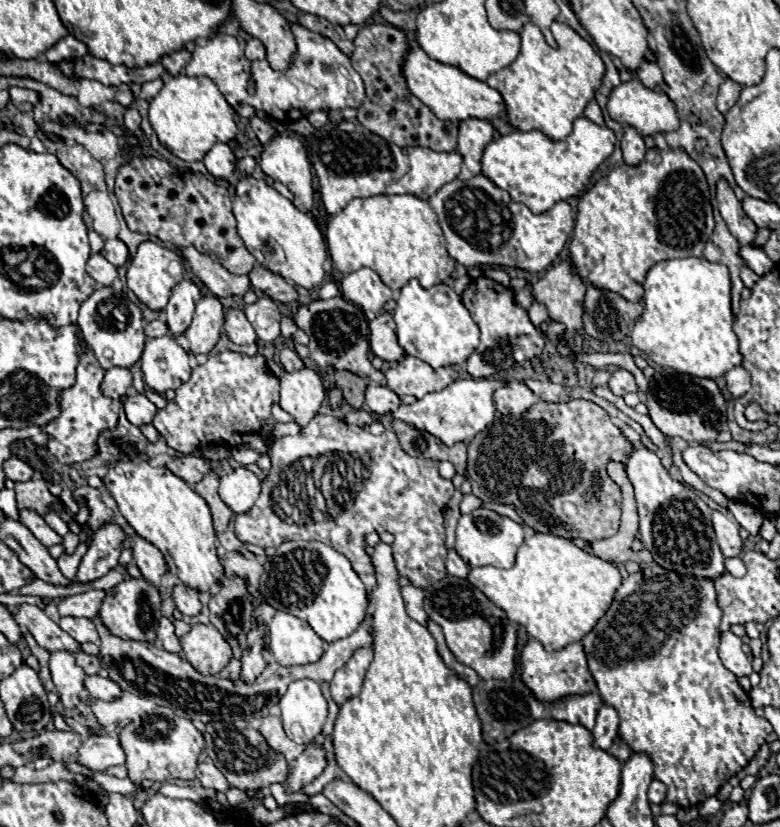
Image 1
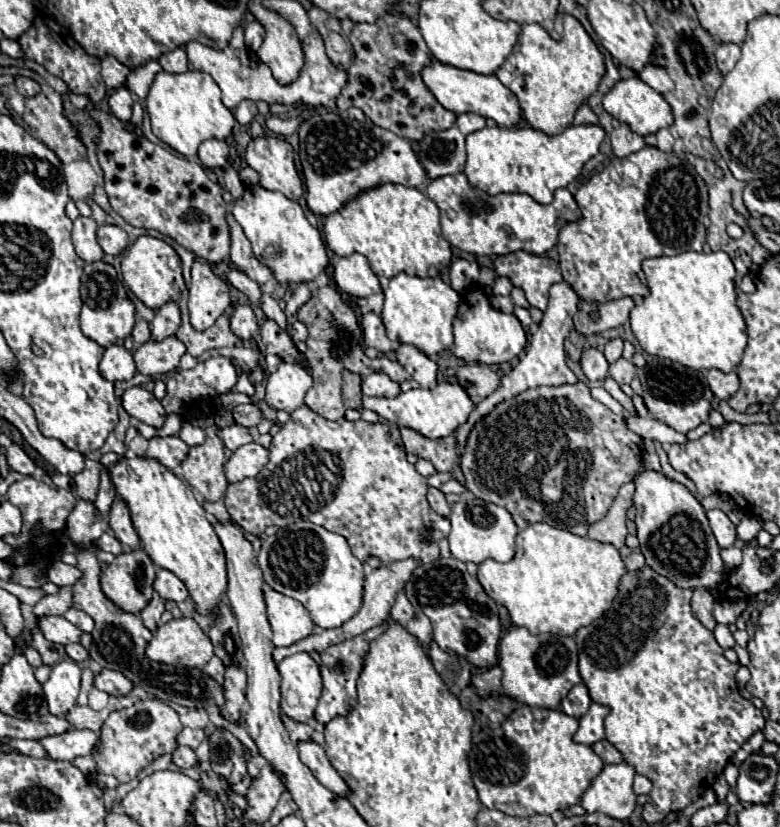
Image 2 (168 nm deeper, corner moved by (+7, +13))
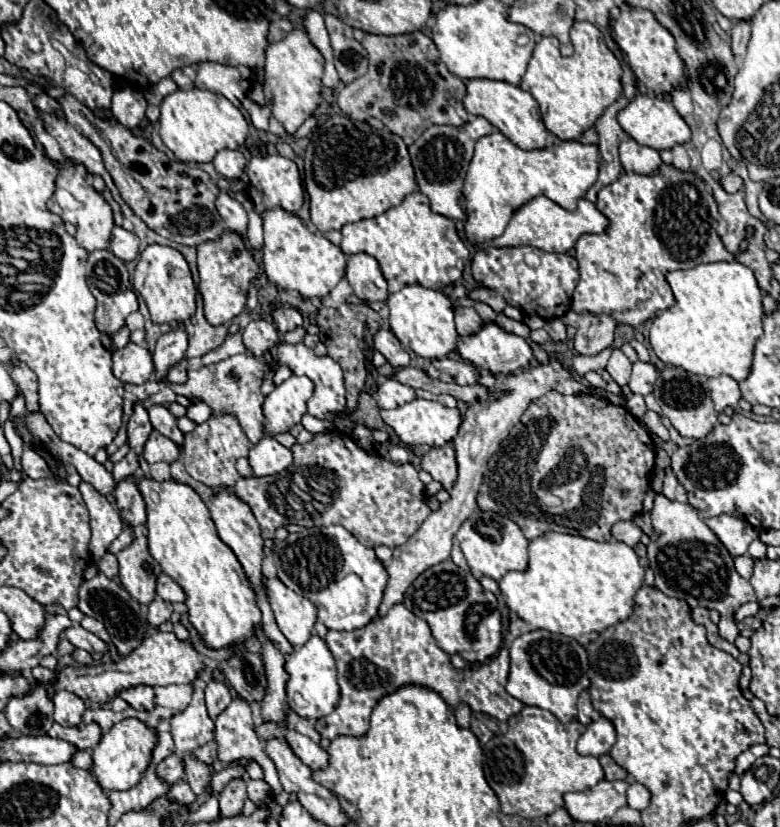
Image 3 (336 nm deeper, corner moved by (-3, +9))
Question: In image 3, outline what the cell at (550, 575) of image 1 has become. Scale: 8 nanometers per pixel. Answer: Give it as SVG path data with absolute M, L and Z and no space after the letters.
M547 532L535 540L529 542L529 566L525 572L507 572L503 576L503 580L499 582L499 588L501 588L501 594L503 594L503 600L505 604L509 606L509 634L513 638L517 638L519 634L525 634L525 632L533 632L533 630L549 630L549 632L557 632L557 634L563 634L563 636L569 636L573 640L577 640L581 646L587 646L589 642L593 642L595 638L599 638L599 634L609 628L609 626L615 626L619 622L625 622L631 614L633 614L633 598L635 598L635 592L643 586L643 576L645 576L645 568L639 564L639 558L635 554L633 548L629 548L627 544L623 542L597 542L597 540L589 540L589 538L583 538L583 536L571 536L571 534L559 534L559 532Z

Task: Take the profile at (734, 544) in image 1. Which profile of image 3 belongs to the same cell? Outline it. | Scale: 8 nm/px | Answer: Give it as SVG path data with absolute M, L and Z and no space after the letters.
M717 516L705 520L707 526L715 532L715 536L723 542L723 546L729 550L729 554L743 556L749 548L749 544L759 536L759 532L745 520L735 518L735 516Z

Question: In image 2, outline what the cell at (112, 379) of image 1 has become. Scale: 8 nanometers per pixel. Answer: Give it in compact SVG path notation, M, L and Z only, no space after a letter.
M109 346L103 354L103 360L99 362L99 372L105 380L117 382L117 380L129 380L137 372L131 352L127 352L123 346Z

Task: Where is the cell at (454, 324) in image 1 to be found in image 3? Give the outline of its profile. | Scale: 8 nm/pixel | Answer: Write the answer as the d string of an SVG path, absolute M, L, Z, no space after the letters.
M419 284L405 286L399 292L389 296L387 306L391 310L389 314L391 332L397 336L397 340L403 344L405 350L411 350L417 356L429 358L429 360L443 358L455 350L457 332L453 322L453 304L445 294L423 288Z

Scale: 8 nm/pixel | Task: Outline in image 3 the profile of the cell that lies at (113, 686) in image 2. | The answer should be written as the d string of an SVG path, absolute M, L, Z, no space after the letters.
M135 686L123 690L119 694L125 702L129 702L135 710L153 710L155 708L155 692L151 686Z

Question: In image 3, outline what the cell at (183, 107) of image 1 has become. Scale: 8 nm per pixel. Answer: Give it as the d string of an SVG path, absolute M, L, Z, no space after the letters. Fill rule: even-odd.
M187 88L169 94L161 102L161 140L181 162L211 162L215 170L227 180L239 180L245 172L245 156L237 150L245 144L249 136L249 124L239 108L235 108L227 98L213 94L209 90ZM229 148L229 150L225 150ZM221 150L221 152L219 152ZM219 152L219 154L217 154ZM217 154L217 156L215 156Z

